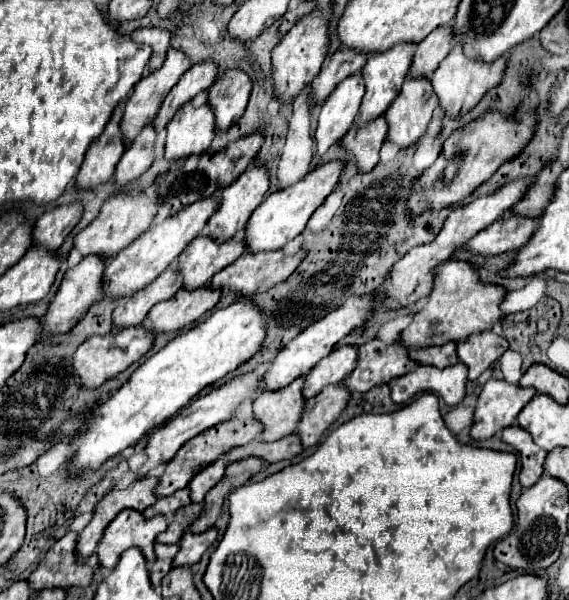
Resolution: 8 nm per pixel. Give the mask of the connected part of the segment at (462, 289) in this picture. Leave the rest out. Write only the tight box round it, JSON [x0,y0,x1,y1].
[398,260,506,348]

